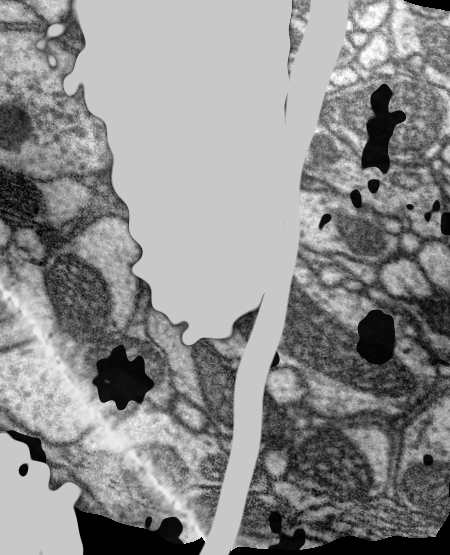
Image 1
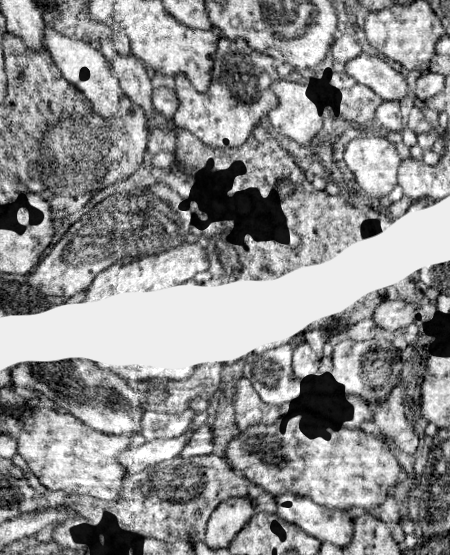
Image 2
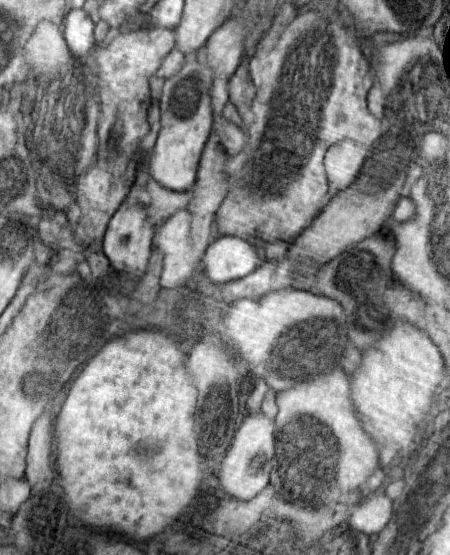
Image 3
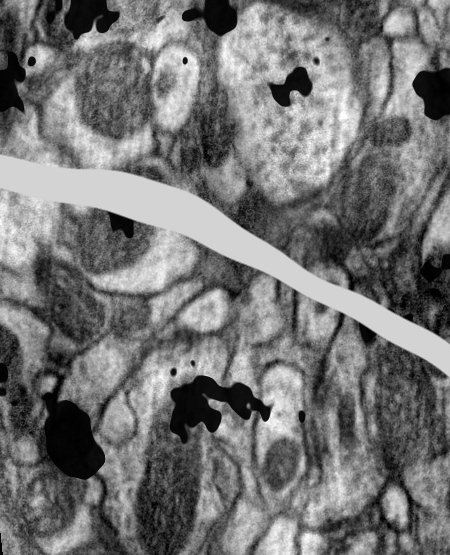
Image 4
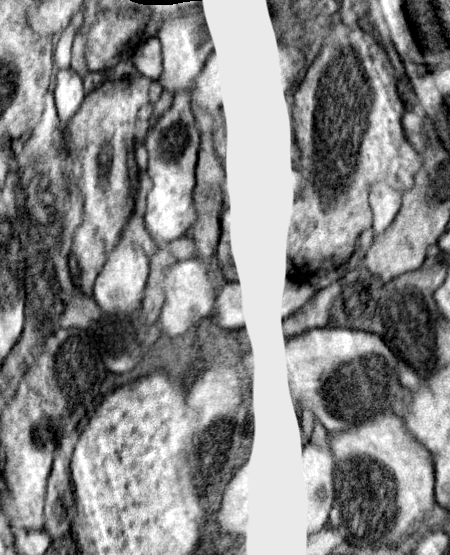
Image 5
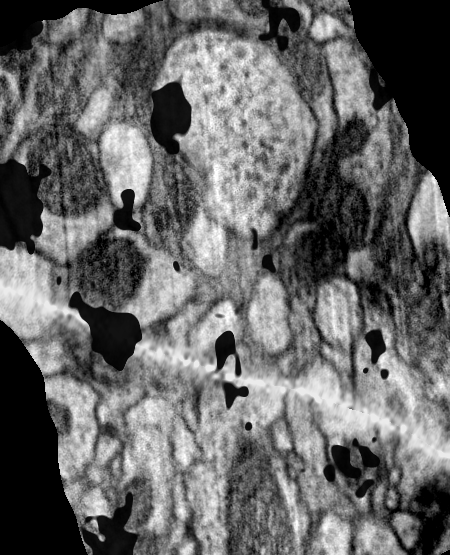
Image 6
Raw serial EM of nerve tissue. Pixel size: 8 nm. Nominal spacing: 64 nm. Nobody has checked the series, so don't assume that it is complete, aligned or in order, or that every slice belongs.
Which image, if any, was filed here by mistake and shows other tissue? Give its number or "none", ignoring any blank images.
2

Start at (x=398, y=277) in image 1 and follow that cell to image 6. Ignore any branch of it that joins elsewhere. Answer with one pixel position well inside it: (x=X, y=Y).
(x=327, y=551)

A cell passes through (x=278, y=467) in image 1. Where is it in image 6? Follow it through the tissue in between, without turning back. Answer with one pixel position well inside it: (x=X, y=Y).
(x=92, y=505)

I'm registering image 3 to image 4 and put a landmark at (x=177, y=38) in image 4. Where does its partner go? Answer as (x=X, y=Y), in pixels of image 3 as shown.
(x=241, y=501)

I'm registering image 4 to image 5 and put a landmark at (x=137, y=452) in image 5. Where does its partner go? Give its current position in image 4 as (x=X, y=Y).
(x=284, y=133)

